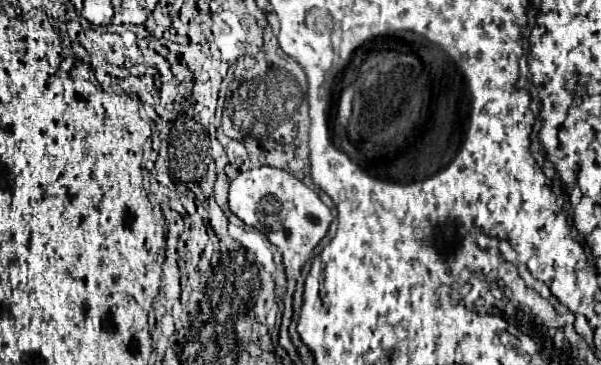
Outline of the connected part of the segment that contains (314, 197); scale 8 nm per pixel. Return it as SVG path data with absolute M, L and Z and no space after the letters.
M258 167L258 169L240 173L230 183L228 205L230 205L230 211L236 217L240 217L244 223L264 231L270 241L278 241L276 245L282 251L282 263L284 263L284 273L288 281L286 297L292 297L296 279L300 277L304 263L312 257L314 247L328 233L330 221L332 221L330 209L320 201L318 193L306 187L292 173L276 167Z

